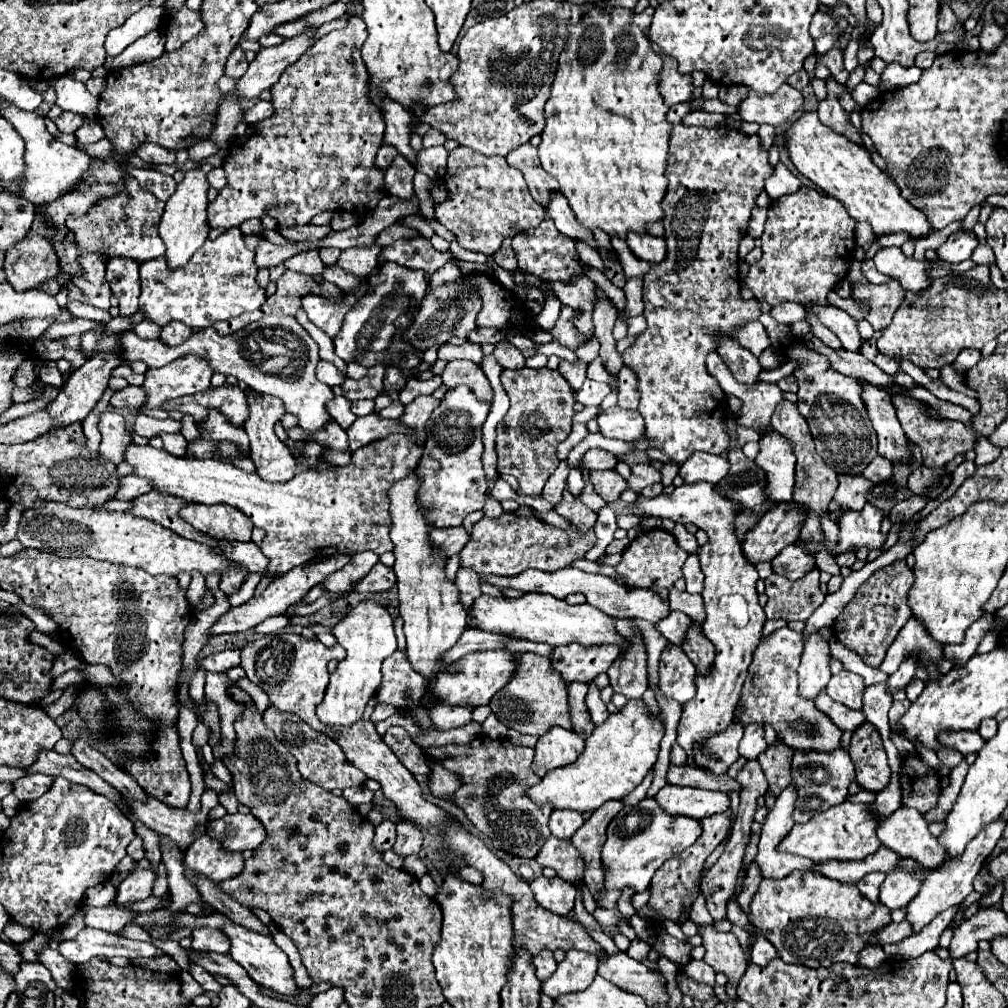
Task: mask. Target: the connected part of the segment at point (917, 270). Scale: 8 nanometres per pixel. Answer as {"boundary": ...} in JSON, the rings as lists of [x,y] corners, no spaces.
{"boundary":[[[899,247],[879,249],[873,261],[877,271],[901,281],[901,285],[909,291],[919,291],[929,285],[929,277],[925,275],[925,271],[929,269],[927,261],[915,261],[911,257],[905,257]]]}

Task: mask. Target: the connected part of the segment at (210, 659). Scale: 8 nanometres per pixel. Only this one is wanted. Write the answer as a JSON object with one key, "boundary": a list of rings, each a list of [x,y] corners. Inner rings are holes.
{"boundary":[[[231,649],[231,651],[221,651],[221,653],[213,653],[213,655],[207,655],[205,659],[199,661],[201,667],[205,667],[207,671],[213,671],[213,673],[225,673],[229,667],[235,667],[239,665],[239,649]]]}

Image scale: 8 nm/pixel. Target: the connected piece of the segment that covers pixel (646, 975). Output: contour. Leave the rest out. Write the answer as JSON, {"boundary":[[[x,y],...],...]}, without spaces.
{"boundary":[[[627,953],[609,955],[599,963],[597,971],[603,979],[615,983],[627,993],[635,993],[647,1001],[647,1005],[659,1005],[669,1001],[667,981],[659,969],[649,969],[645,963],[631,959]]]}

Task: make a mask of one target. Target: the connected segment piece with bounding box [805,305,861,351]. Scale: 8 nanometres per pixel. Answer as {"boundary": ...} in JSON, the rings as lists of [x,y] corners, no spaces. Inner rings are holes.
{"boundary":[[[805,305],[805,315],[817,317],[821,325],[831,329],[841,339],[847,351],[857,351],[861,347],[861,337],[847,311],[835,305]]]}

